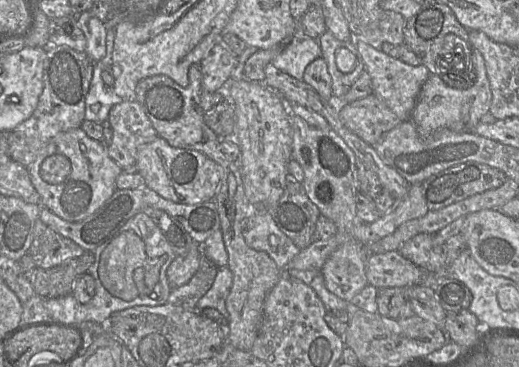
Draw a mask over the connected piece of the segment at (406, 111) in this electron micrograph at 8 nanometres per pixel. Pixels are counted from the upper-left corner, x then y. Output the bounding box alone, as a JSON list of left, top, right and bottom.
[355,40,430,121]

